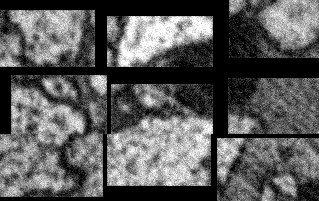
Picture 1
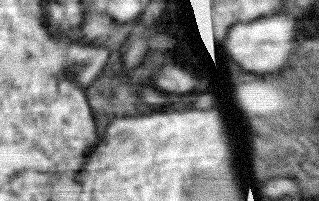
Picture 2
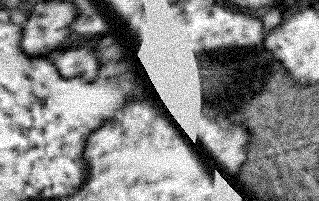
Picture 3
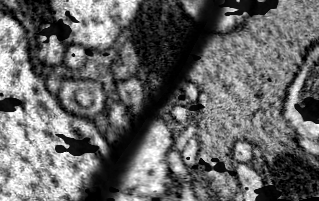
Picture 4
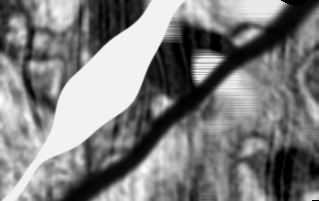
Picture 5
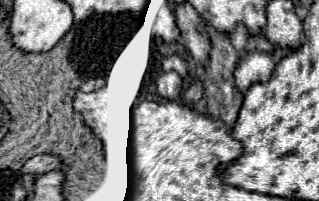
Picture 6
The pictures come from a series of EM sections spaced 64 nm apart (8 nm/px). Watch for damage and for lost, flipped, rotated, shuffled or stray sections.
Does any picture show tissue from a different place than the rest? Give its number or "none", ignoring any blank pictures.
none

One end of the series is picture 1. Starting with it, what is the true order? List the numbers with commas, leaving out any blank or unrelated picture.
1, 3, 6, 2, 5, 4

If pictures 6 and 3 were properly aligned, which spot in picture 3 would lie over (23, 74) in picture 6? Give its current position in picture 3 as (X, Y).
(292, 111)

